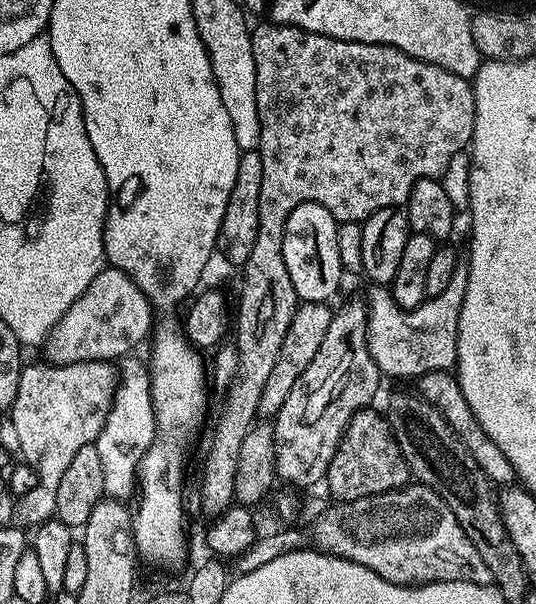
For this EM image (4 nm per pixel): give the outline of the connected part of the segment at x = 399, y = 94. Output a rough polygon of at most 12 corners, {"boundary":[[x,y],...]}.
{"boundary":[[251,28],[258,238],[200,471],[233,506],[298,300],[298,205],[403,208],[471,144],[469,80],[381,43]]}

